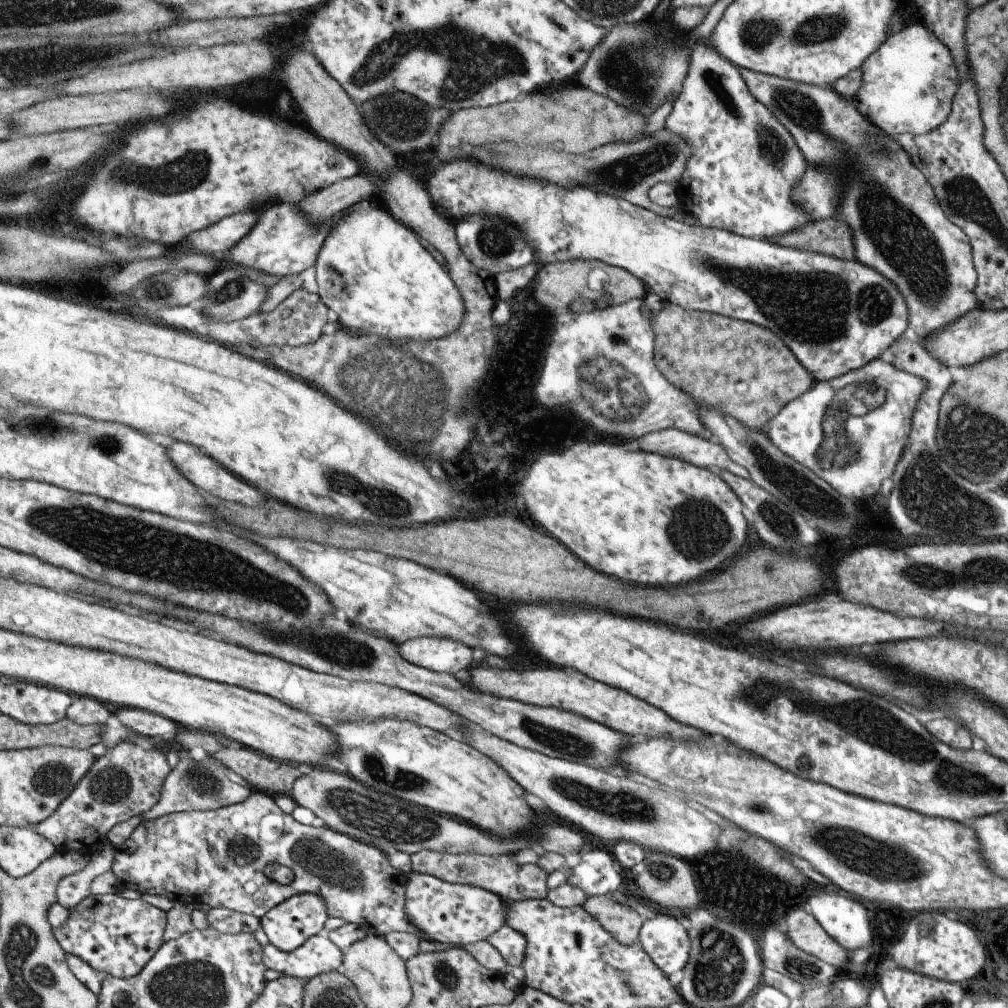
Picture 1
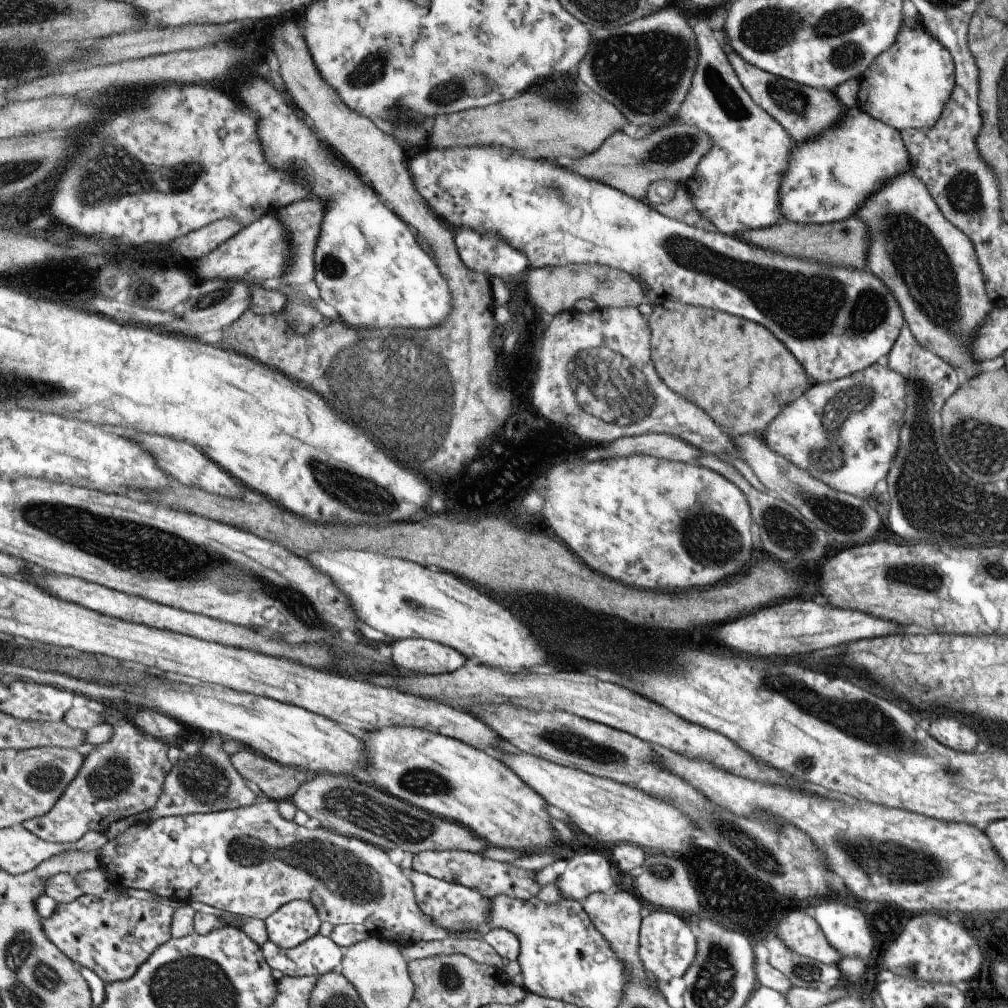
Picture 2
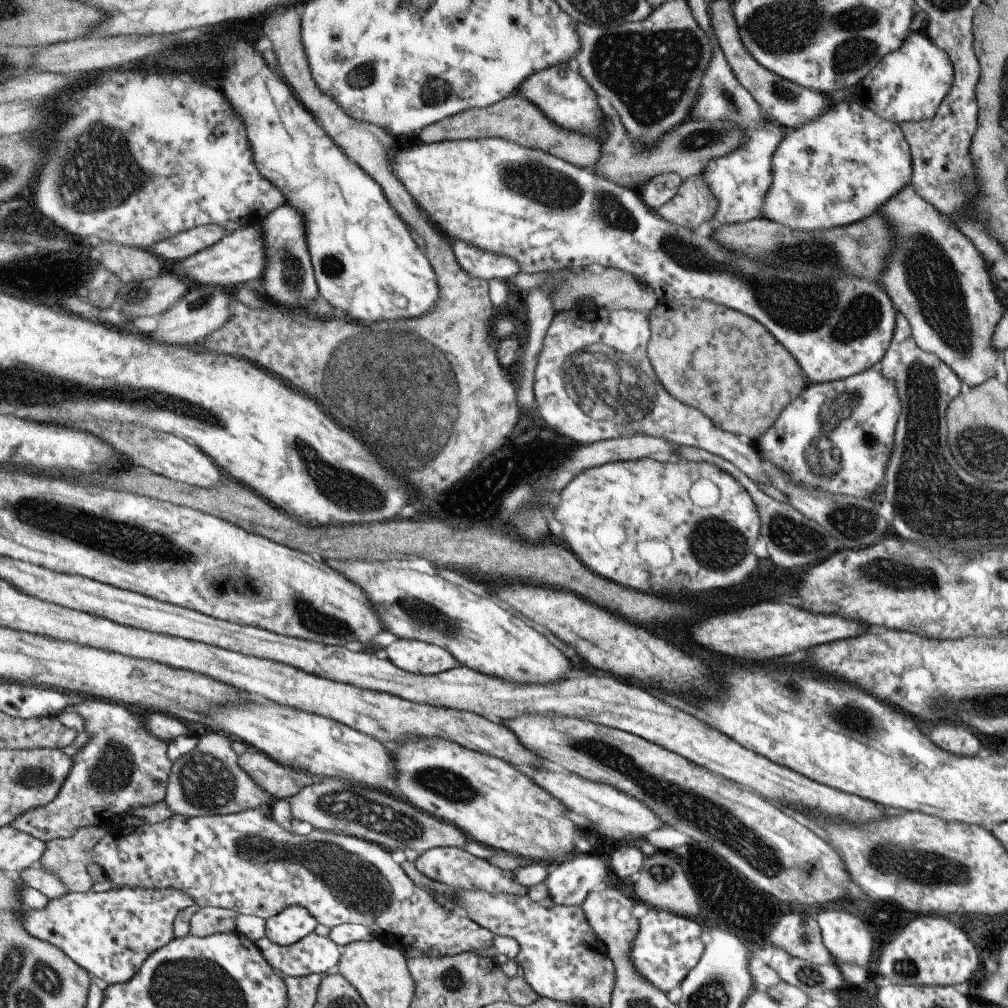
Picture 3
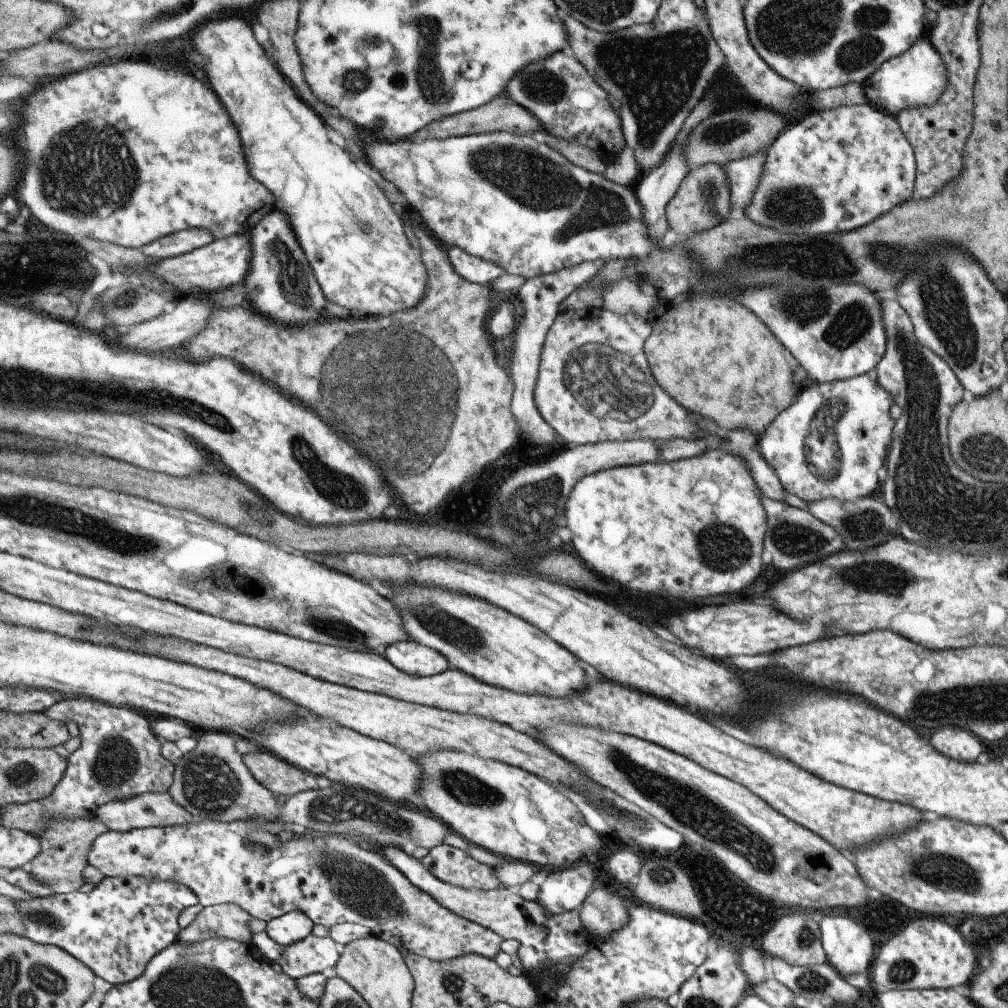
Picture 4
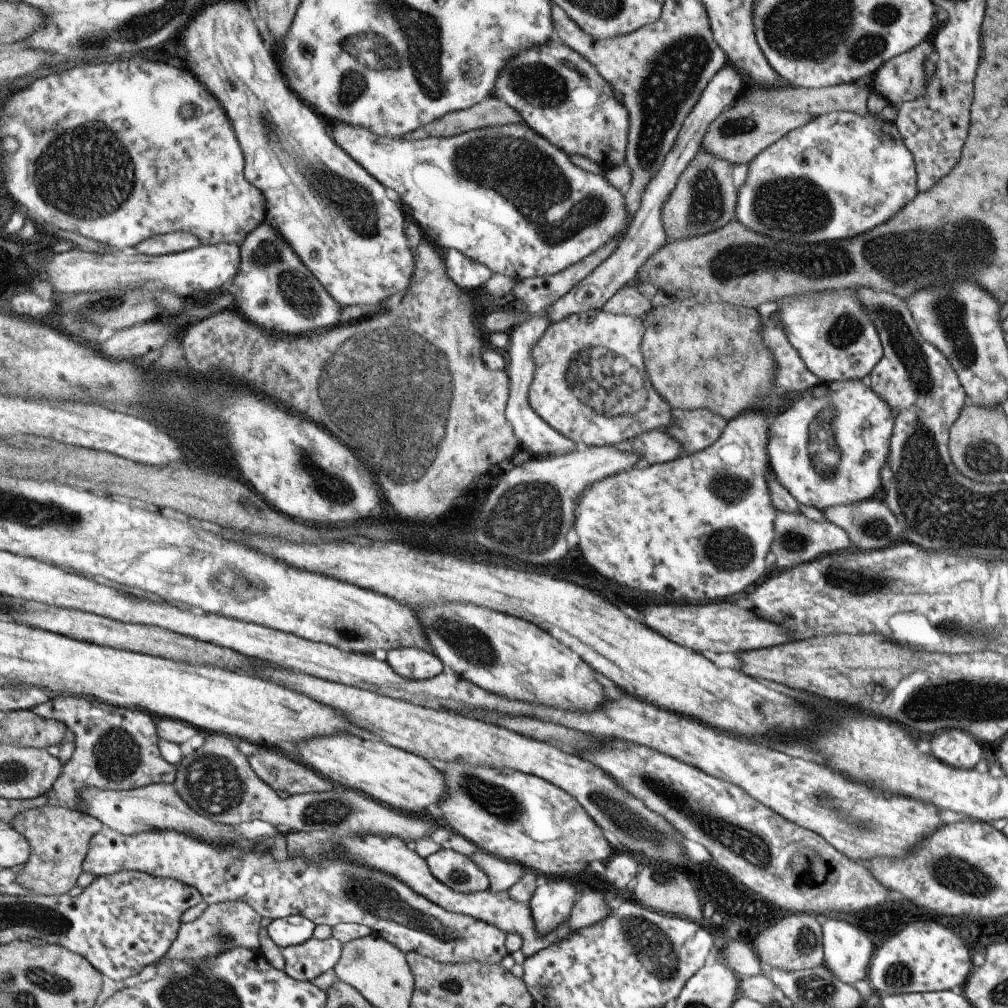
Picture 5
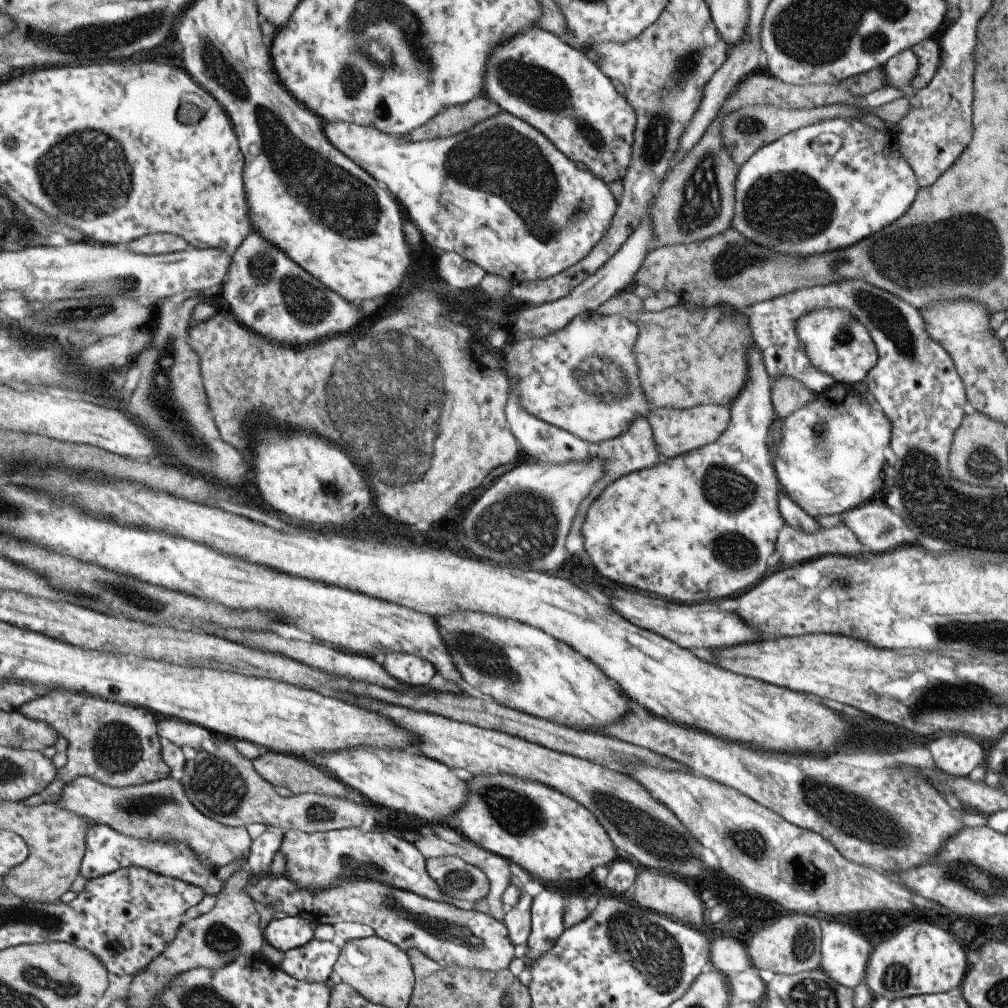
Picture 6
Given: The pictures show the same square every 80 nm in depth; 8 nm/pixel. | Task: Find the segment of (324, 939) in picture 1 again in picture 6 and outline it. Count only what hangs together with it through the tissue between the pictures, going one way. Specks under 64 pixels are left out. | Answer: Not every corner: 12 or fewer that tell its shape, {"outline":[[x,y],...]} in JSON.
{"outline":[[315,938],[284,954],[280,967],[300,981],[331,978],[342,943]]}

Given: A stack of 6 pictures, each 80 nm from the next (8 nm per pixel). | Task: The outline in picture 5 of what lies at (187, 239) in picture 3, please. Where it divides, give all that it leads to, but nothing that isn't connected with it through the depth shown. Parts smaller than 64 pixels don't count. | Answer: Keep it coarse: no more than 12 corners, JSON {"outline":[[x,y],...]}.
{"outline":[[177,231],[144,240],[133,251],[159,256],[201,245],[197,235]]}

